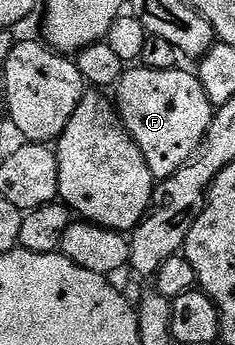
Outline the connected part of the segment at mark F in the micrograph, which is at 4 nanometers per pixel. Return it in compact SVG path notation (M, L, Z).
M139 65L123 73L116 93L118 115L140 148L155 180L171 178L197 155L206 141L206 133L216 109L208 100L197 73L190 71L189 74L185 68L149 70Z

